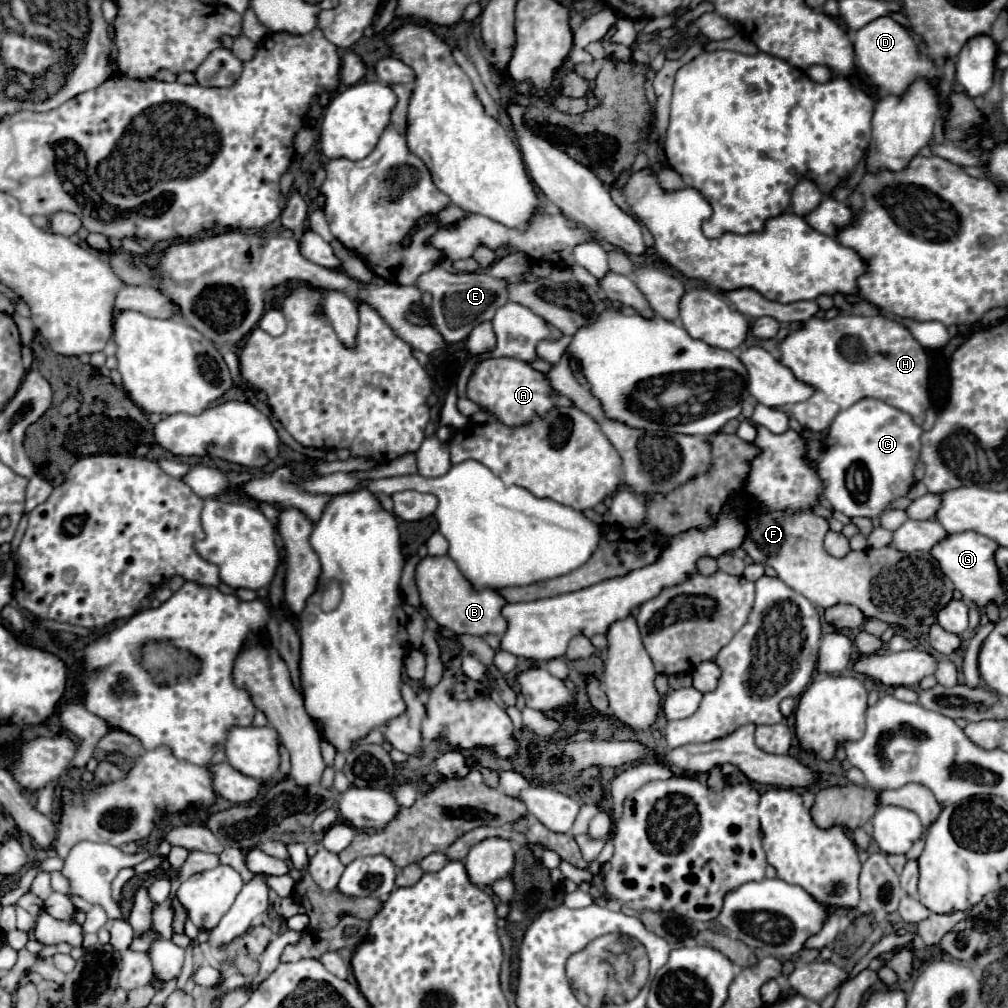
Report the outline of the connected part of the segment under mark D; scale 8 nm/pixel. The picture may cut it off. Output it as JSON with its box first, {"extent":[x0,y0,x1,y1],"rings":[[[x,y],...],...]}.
{"extent":[854,15,934,95],"rings":[[[888,15],[870,21],[854,33],[854,53],[856,65],[870,79],[870,83],[884,93],[902,95],[902,91],[906,91],[918,75],[934,75],[934,63],[930,63],[926,55],[918,57],[918,47],[910,33]]]}

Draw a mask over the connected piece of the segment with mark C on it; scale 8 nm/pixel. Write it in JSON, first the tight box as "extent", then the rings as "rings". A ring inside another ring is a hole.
{"extent":[818,399,922,517],"rings":[[[862,399],[846,411],[840,411],[832,421],[830,433],[824,437],[822,457],[818,463],[818,475],[824,485],[824,497],[836,511],[848,517],[880,517],[888,503],[896,497],[906,495],[914,483],[912,471],[920,455],[920,435],[922,427],[916,425],[910,415],[898,411],[896,407],[890,407],[880,399]]]}

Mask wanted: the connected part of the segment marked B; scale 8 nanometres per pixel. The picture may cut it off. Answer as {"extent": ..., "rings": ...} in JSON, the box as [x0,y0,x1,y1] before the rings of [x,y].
{"extent":[414,557,506,637],"rings":[[[424,557],[416,565],[414,579],[422,605],[440,627],[446,627],[458,635],[468,633],[478,637],[486,633],[502,635],[506,631],[506,621],[500,615],[500,609],[506,601],[494,589],[474,589],[450,557]]]}

